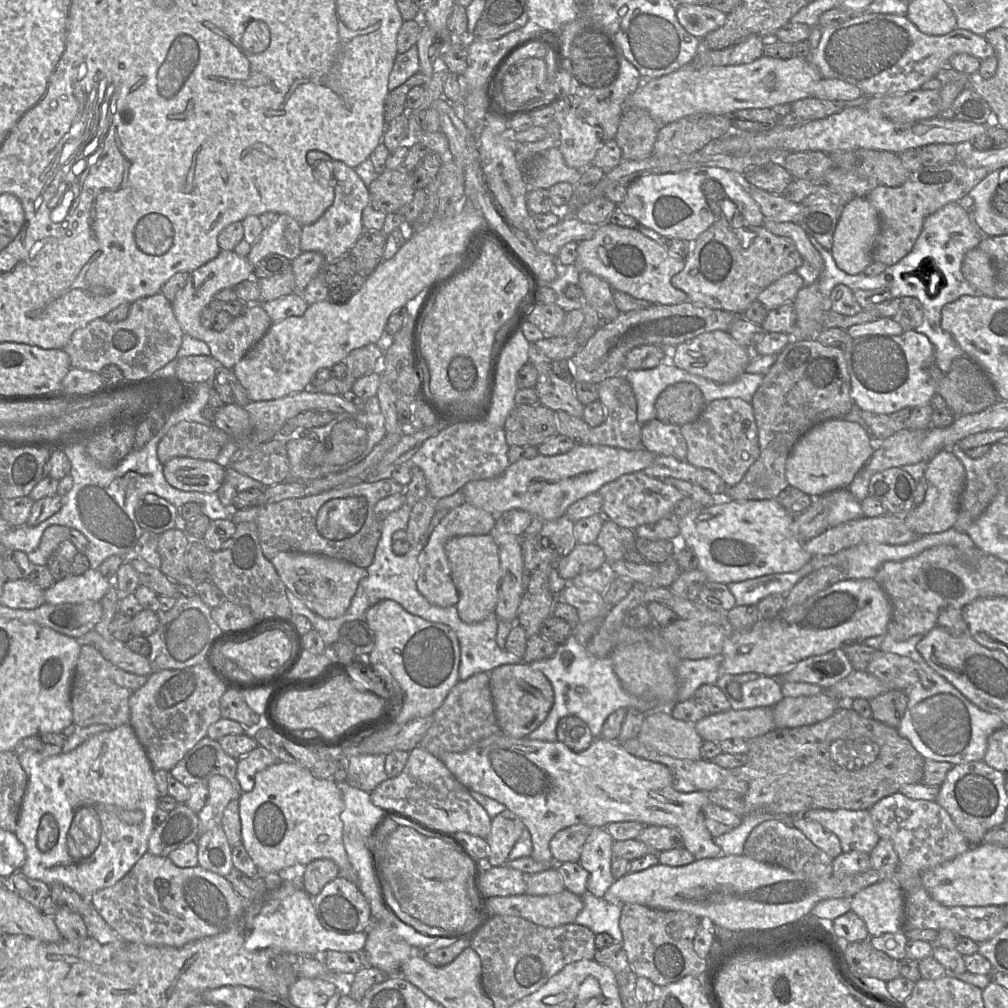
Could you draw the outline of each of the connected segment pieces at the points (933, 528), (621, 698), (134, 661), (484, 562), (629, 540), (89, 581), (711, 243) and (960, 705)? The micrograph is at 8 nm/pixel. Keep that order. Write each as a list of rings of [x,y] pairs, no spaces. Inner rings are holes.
[[[940,450],[927,463],[923,502],[903,515],[906,526],[919,535],[944,532],[953,527],[959,510],[960,495],[965,485],[965,469],[950,450]]]
[[[572,631],[566,641],[557,646],[551,657],[527,663],[532,669],[546,676],[551,683],[554,694],[553,706],[546,720],[527,736],[529,739],[546,742],[557,741],[556,728],[558,721],[568,715],[579,717],[589,727],[593,738],[599,738],[604,721],[612,712],[619,708],[635,708],[641,713],[647,714],[654,710],[662,709],[662,707],[669,707],[636,697],[625,691],[614,672],[610,657],[594,657],[586,650],[587,645],[578,644],[571,634]],[[565,652],[572,654],[569,665],[565,665],[562,661],[562,655]],[[578,686],[584,687],[585,693],[577,693],[576,688]]]
[[[94,629],[76,639],[80,641],[81,646],[93,646],[106,660],[126,672],[140,676],[149,676],[152,673],[148,657],[133,652],[124,642],[105,639]]]
[[[491,533],[452,537],[445,544],[445,552],[459,594],[455,605],[459,618],[467,624],[482,622],[495,611],[498,602],[500,562],[499,547],[494,537]]]
[[[610,519],[604,520],[597,536],[597,544],[605,555],[606,564],[622,560],[626,553],[635,549],[634,530],[617,525]]]
[[[89,568],[81,575],[69,575],[55,582],[44,591],[45,603],[58,605],[65,603],[100,602],[111,586],[99,569]]]
[[[708,179],[703,182],[701,189],[714,215],[714,222],[692,242],[690,253],[684,260],[684,268],[672,277],[671,284],[685,292],[688,300],[694,304],[743,315],[765,288],[782,276],[795,272],[803,264],[803,258],[791,240],[772,234],[764,226],[747,226],[748,230],[754,232],[755,240],[749,248],[742,248],[740,232],[734,232],[734,228],[722,212],[721,203],[726,198],[726,194],[721,183]]]
[[[885,635],[879,649],[912,659],[918,667],[919,680],[904,690],[908,697],[905,713],[896,727],[925,760],[949,762],[959,765],[982,761],[989,736],[1004,727],[1001,718],[980,709],[957,690],[943,676],[935,672],[918,653],[916,644],[925,635],[914,635],[905,641],[895,641]]]

